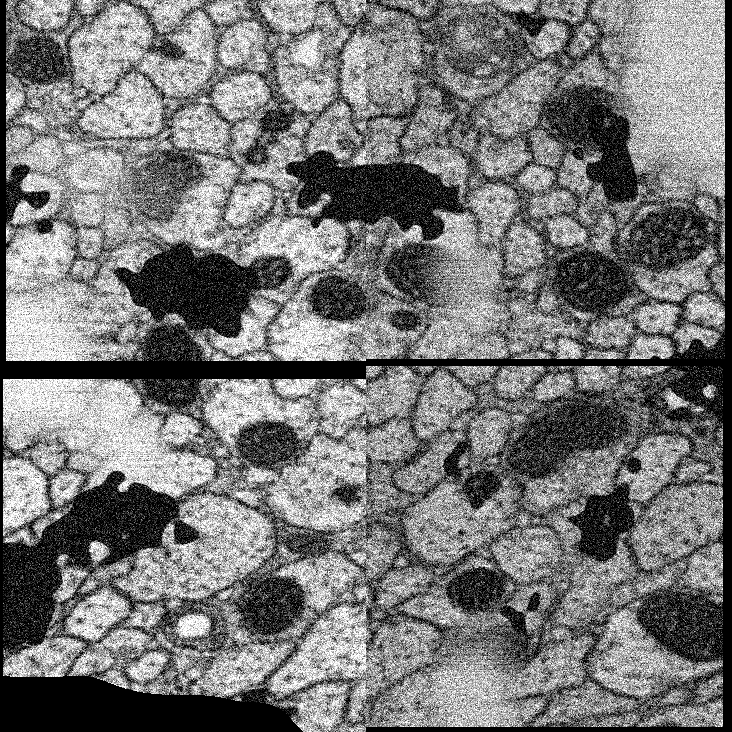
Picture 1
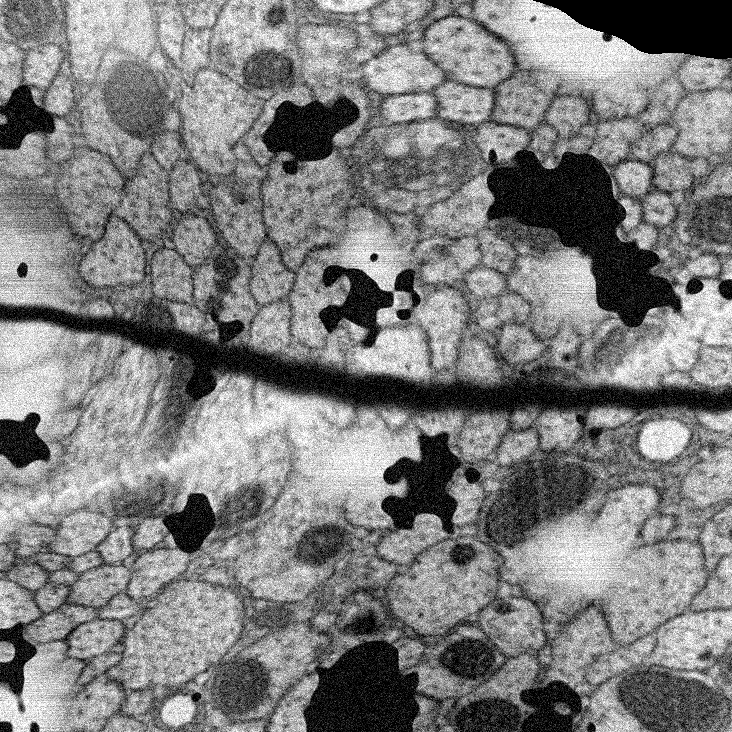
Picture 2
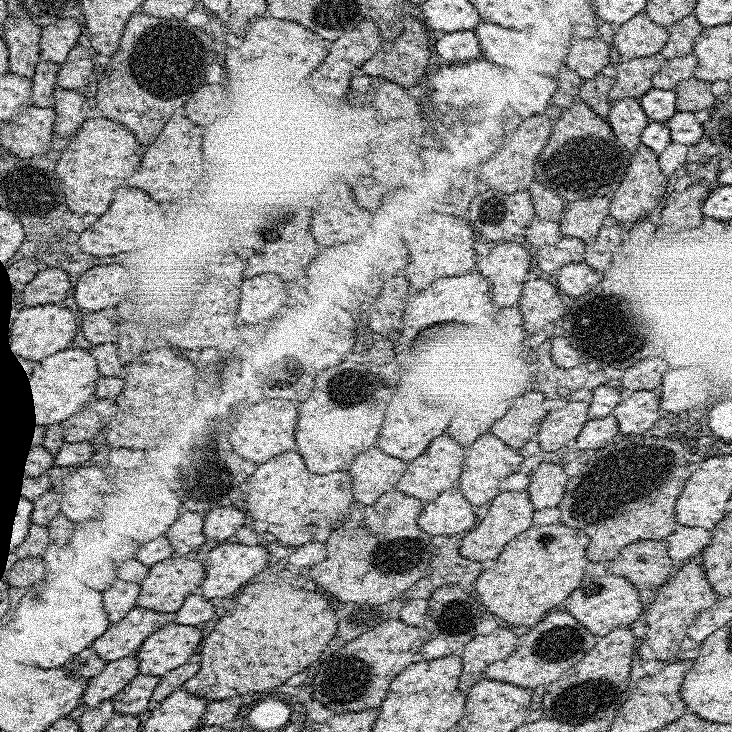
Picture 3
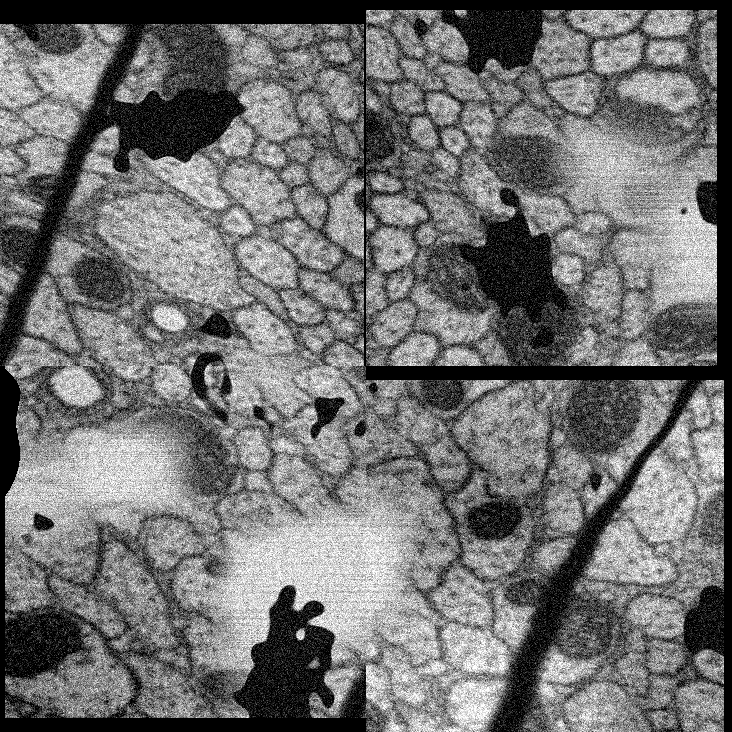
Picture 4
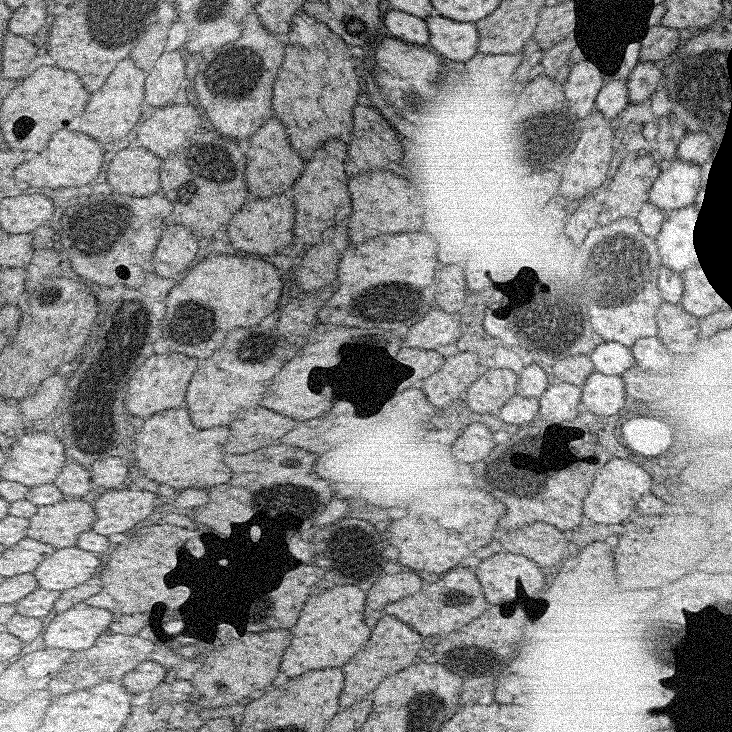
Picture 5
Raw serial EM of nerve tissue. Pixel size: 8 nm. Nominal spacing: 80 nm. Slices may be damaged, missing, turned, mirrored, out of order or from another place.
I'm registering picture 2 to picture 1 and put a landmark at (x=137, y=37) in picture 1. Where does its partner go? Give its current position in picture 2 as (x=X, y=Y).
(x=107, y=182)

